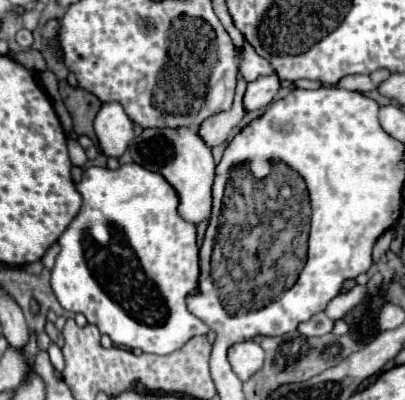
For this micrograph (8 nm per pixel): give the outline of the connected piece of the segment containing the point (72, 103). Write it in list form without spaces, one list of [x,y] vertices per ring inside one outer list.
[[[59,81],[59,93],[73,117],[75,133],[89,135],[95,141],[93,119],[95,119],[97,111],[101,109],[101,101],[93,93],[85,91],[81,87],[71,87],[67,81]]]

